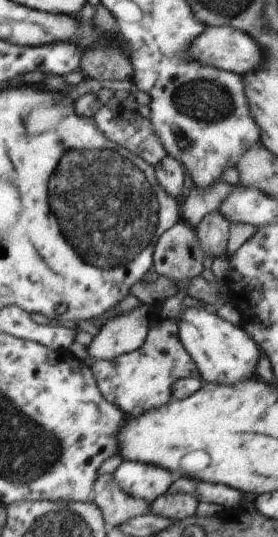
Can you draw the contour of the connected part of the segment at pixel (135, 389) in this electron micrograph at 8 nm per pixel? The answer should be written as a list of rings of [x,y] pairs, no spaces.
[[[182,291],[163,302],[156,302],[150,314],[146,342],[140,348],[112,360],[94,361],[91,365],[102,396],[128,417],[142,416],[142,412],[148,412],[150,408],[156,410],[166,404],[170,400],[172,384],[182,378],[180,374],[194,374],[198,378],[198,366],[178,338],[178,316],[192,306],[205,304]]]

